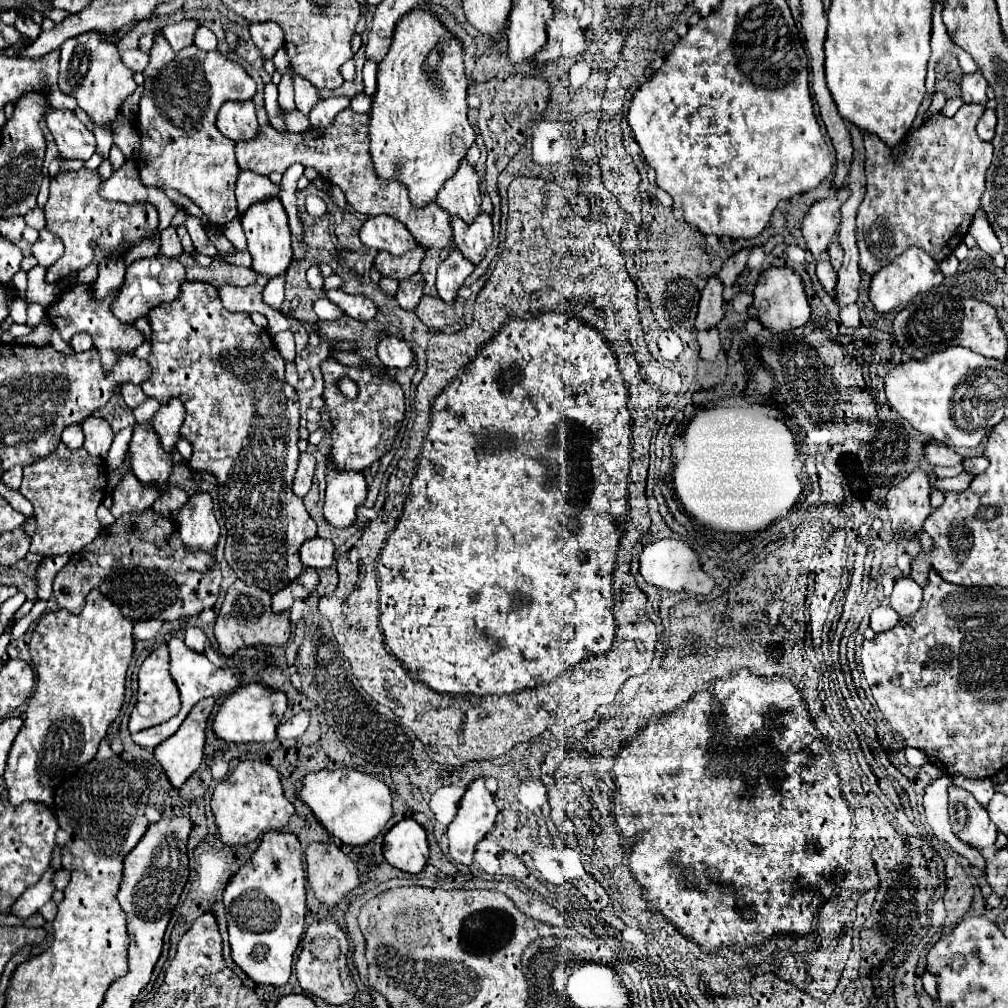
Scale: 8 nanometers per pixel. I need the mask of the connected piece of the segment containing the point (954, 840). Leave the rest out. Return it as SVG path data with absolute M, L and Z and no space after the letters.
M942 775L940 779L936 779L934 783L930 783L928 787L926 787L926 791L924 791L924 813L926 813L926 819L928 819L928 823L930 823L930 827L934 827L934 833L938 835L938 839L942 839L942 841L946 841L952 849L956 849L960 855L964 855L968 861L970 861L970 865L974 865L974 867L978 867L980 871L984 871L984 867L986 867L986 863L984 863L984 857L976 851L976 849L972 849L970 845L966 845L966 843L962 843L962 841L958 841L958 837L952 833L952 829L950 829L950 823L948 823L948 785L950 785L952 781L946 777L946 775Z

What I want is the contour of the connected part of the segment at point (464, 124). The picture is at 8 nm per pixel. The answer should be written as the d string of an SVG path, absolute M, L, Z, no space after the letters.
M412 9L400 17L388 55L378 63L378 87L370 113L370 153L376 173L380 177L400 179L408 187L416 207L424 207L436 199L444 181L458 171L460 161L476 141L476 133L466 117L466 97L468 79L464 73L462 41L430 9Z

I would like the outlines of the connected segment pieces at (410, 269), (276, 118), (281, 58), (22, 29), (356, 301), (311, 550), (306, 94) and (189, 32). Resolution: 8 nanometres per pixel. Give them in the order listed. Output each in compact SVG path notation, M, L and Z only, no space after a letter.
M416 245L414 249L410 249L410 253L404 253L402 257L390 257L390 253L378 253L374 265L380 269L382 275L402 281L420 269L420 263L426 257L426 251L428 249L422 249L420 245Z
M268 83L264 87L264 105L266 105L266 111L268 111L268 119L270 119L270 125L278 131L286 131L286 125L284 121L280 119L280 105L278 105L278 89L274 83Z
M280 47L280 49L274 53L272 61L274 61L274 65L276 65L276 69L278 69L280 73L286 73L286 71L290 69L290 65L288 65L288 53L286 53L284 47Z
M18 17L18 21L16 21L14 27L22 35L24 41L34 41L34 37L38 37L38 33L42 31L40 25L36 25L30 17Z
M326 291L326 297L336 303L340 309L344 309L346 315L358 319L358 321L370 321L378 313L378 307L370 297L362 295L348 295L344 291Z
M314 537L302 545L300 559L306 567L322 569L322 567L330 567L334 563L334 553L336 553L336 547L330 539Z
M294 73L294 93L296 93L296 107L304 113L304 115L308 115L308 111L314 107L314 103L320 99L318 97L318 89L310 83L310 81L306 81L304 77L300 77L300 75L296 75Z
M184 19L180 23L164 27L162 33L164 33L166 41L170 43L170 47L174 51L180 51L180 49L184 49L184 47L194 43L194 35L196 35L198 27L200 27L200 23L196 19Z

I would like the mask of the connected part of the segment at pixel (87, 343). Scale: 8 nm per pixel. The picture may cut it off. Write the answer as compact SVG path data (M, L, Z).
M78 333L78 335L70 341L70 345L74 347L74 351L76 351L76 353L80 353L80 351L88 351L88 349L92 349L92 347L94 347L92 337L90 337L88 333Z

